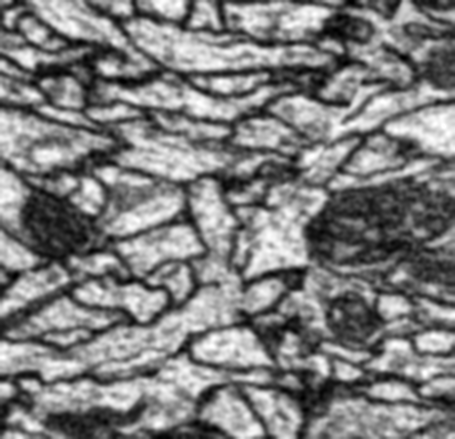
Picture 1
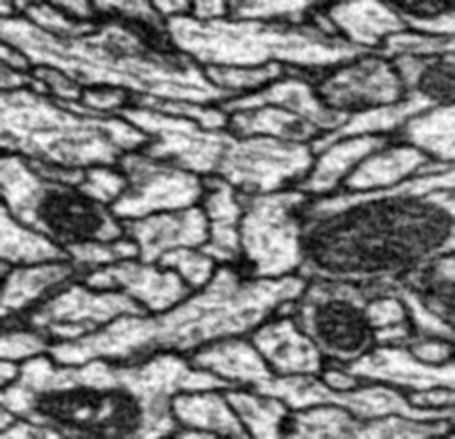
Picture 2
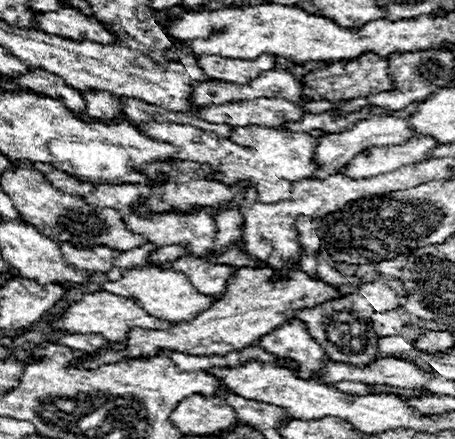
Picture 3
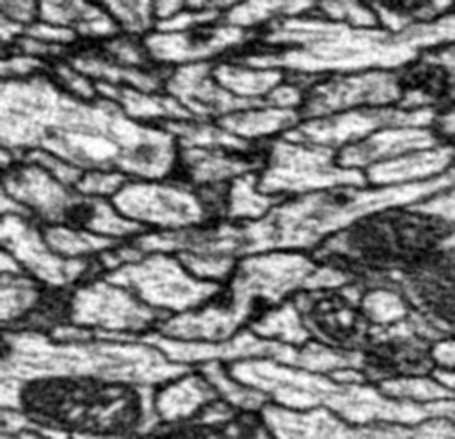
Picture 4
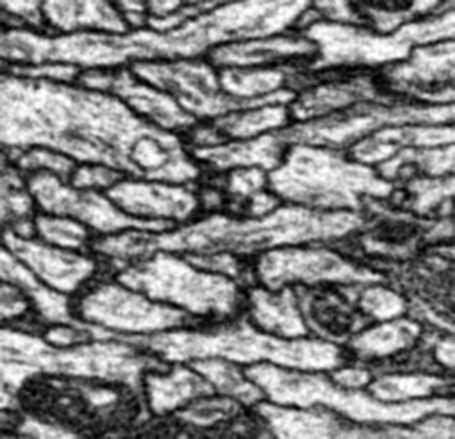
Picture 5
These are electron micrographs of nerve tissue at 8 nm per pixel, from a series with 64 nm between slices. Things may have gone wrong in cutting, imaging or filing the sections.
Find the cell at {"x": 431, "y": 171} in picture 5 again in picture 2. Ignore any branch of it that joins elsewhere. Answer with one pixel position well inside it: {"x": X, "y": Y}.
{"x": 382, "y": 169}

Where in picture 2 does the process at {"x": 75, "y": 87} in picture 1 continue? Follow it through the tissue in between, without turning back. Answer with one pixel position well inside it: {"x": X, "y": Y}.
{"x": 60, "y": 86}

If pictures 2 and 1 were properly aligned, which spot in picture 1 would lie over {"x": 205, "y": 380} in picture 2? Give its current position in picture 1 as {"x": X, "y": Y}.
{"x": 213, "y": 369}

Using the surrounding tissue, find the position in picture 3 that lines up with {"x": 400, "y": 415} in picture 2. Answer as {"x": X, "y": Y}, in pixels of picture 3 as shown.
{"x": 409, "y": 425}

